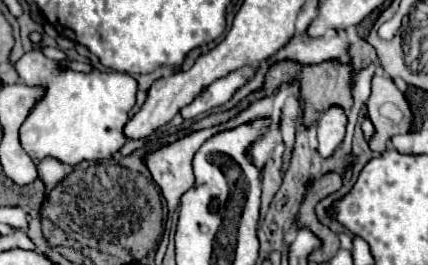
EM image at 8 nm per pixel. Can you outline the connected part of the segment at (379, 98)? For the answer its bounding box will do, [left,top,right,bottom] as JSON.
[366,75,412,153]

